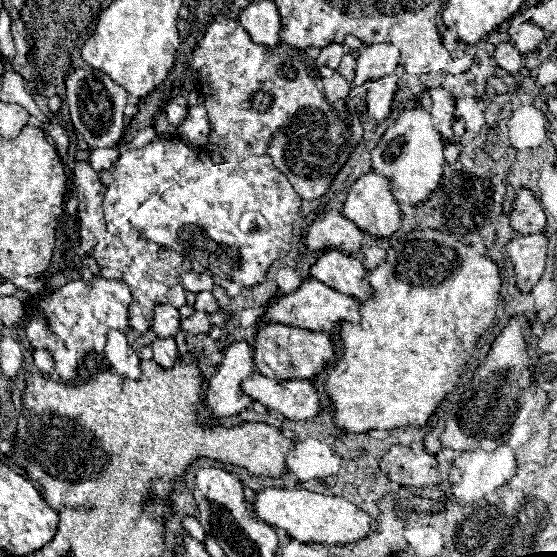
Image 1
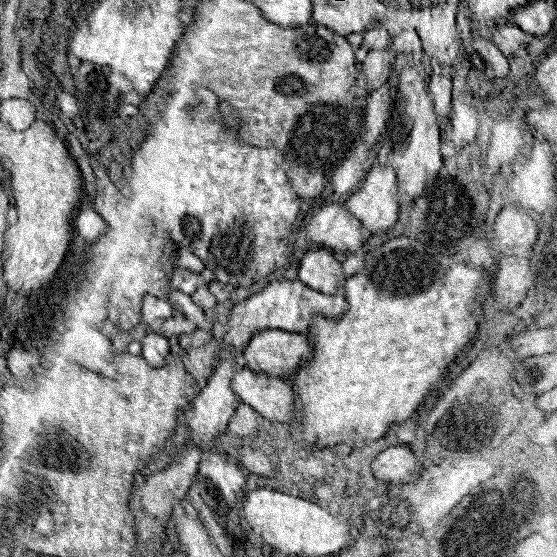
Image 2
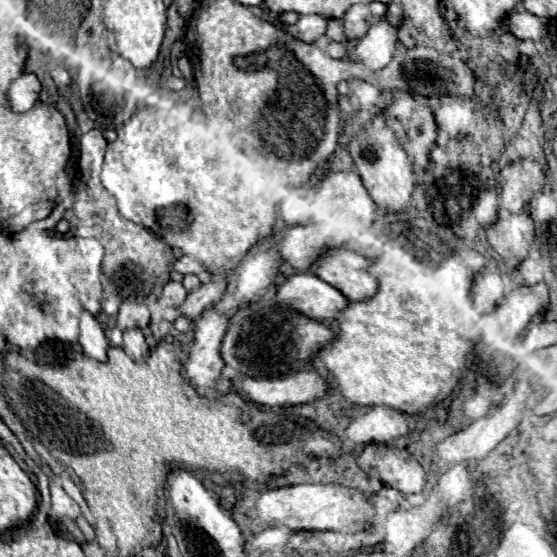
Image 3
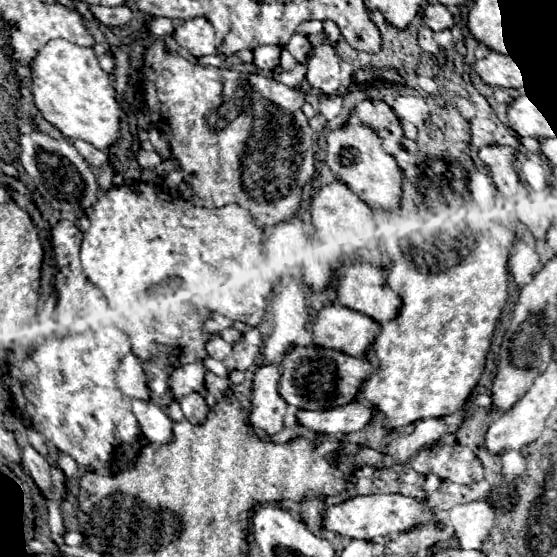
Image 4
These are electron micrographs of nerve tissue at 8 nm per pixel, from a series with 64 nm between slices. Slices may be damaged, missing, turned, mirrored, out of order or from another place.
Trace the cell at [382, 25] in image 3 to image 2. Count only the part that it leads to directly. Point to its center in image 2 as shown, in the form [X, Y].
[377, 105]

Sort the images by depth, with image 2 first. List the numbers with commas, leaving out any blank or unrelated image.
2, 1, 4, 3

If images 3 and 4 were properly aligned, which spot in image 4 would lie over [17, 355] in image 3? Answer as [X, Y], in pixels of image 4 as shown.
[93, 477]

